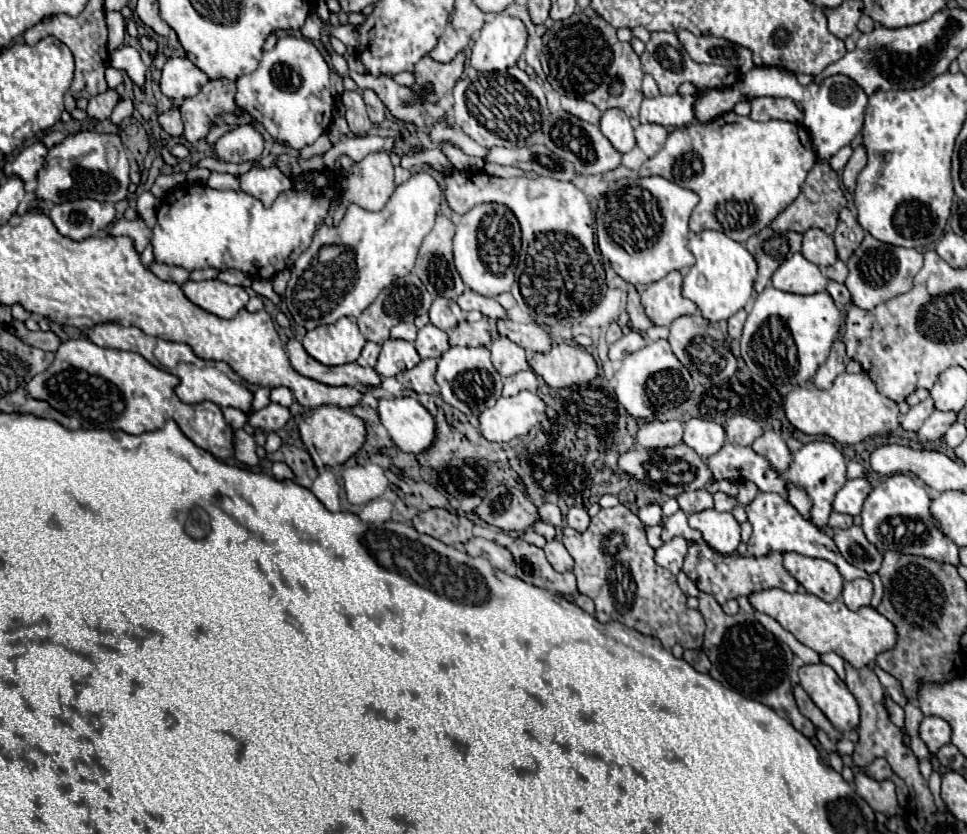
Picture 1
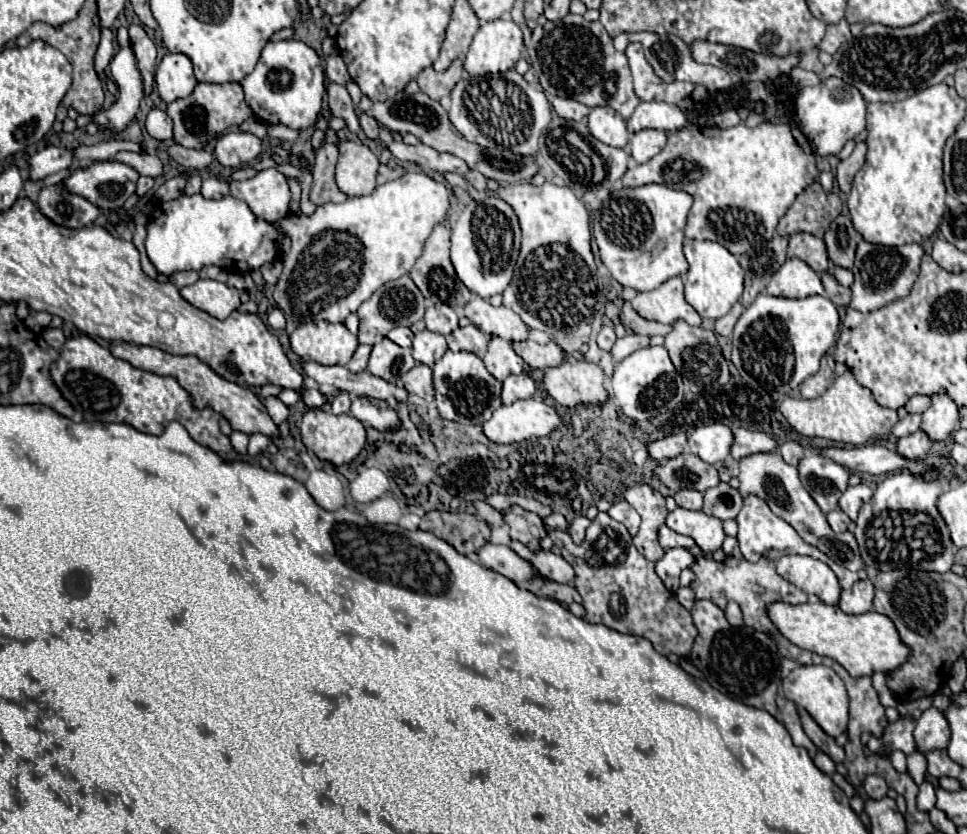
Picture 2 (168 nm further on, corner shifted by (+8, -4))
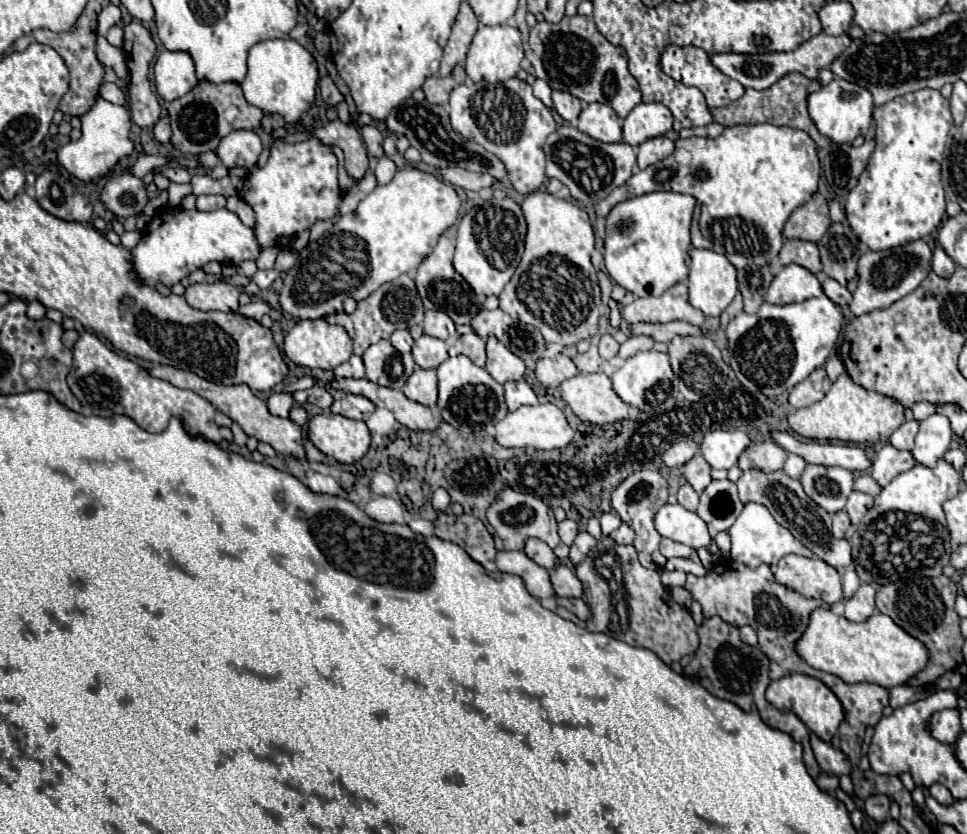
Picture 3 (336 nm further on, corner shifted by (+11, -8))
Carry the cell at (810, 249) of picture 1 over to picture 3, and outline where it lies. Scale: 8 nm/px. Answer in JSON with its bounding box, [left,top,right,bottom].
[779,240,821,274]

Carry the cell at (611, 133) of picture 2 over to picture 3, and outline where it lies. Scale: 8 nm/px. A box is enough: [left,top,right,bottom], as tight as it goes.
[577,104,621,142]

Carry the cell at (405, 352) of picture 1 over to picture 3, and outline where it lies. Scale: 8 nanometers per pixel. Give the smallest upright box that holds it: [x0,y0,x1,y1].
[363,340,415,390]

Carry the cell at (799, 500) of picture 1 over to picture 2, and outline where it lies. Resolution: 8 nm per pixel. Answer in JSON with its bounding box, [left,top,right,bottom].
[738,452,864,572]

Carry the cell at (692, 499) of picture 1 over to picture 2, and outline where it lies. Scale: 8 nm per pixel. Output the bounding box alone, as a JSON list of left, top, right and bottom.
[674,490,702,510]

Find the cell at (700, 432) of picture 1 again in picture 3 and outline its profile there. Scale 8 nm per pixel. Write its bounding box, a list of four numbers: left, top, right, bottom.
[701,428,751,470]

